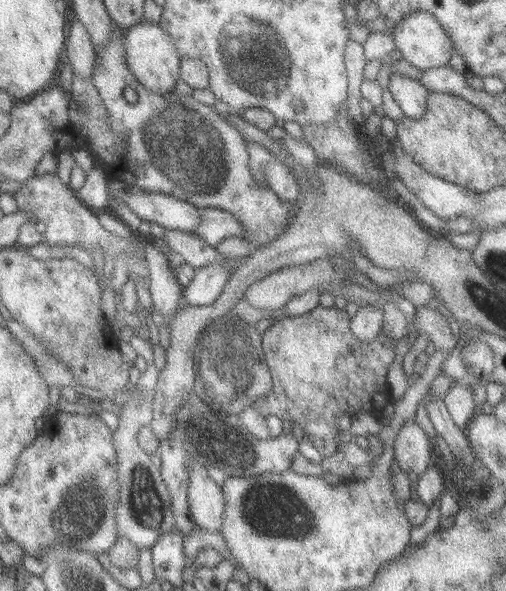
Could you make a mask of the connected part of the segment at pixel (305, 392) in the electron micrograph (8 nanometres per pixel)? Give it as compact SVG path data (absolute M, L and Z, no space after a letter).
M317 305L305 314L274 319L268 329L260 335L260 345L272 387L267 394L250 401L251 405L263 415L276 416L283 423L299 424L303 430L303 437L310 440L310 444L322 457L331 456L338 448L337 434L341 432L337 425L339 416L344 414L350 417L359 411L371 414L375 418L382 416L383 409L371 399L371 394L377 390L381 390L381 406L385 407L392 401L390 391L387 391L385 371L395 356L393 349L397 342L380 332L369 343L357 340L350 331L349 321L350 318L343 310L334 306Z

